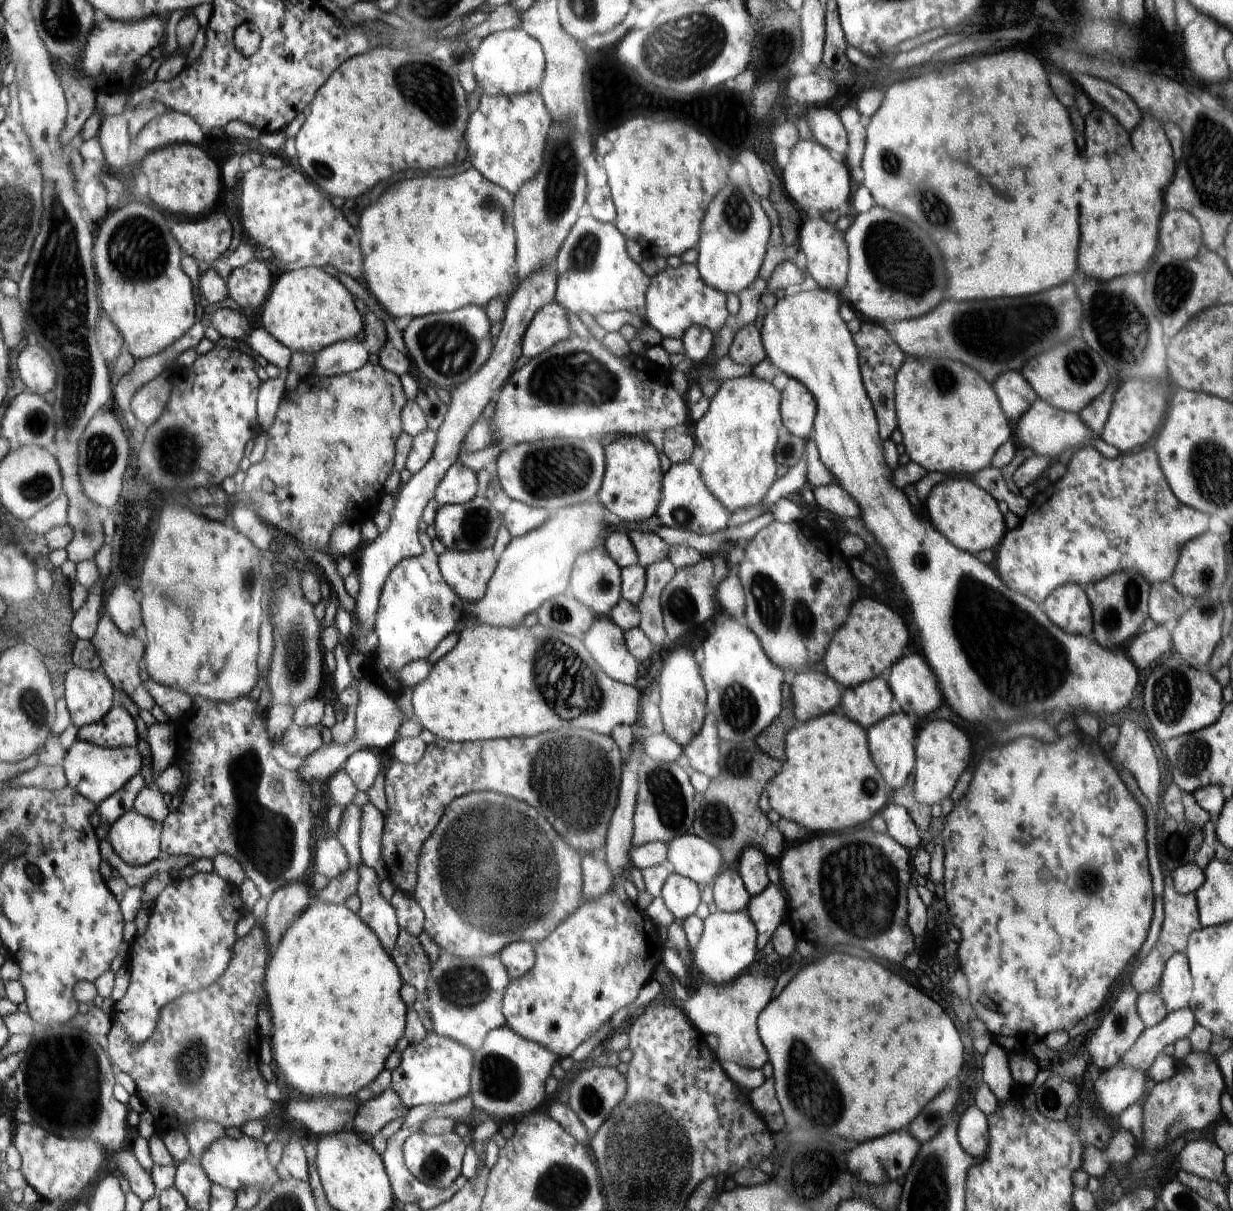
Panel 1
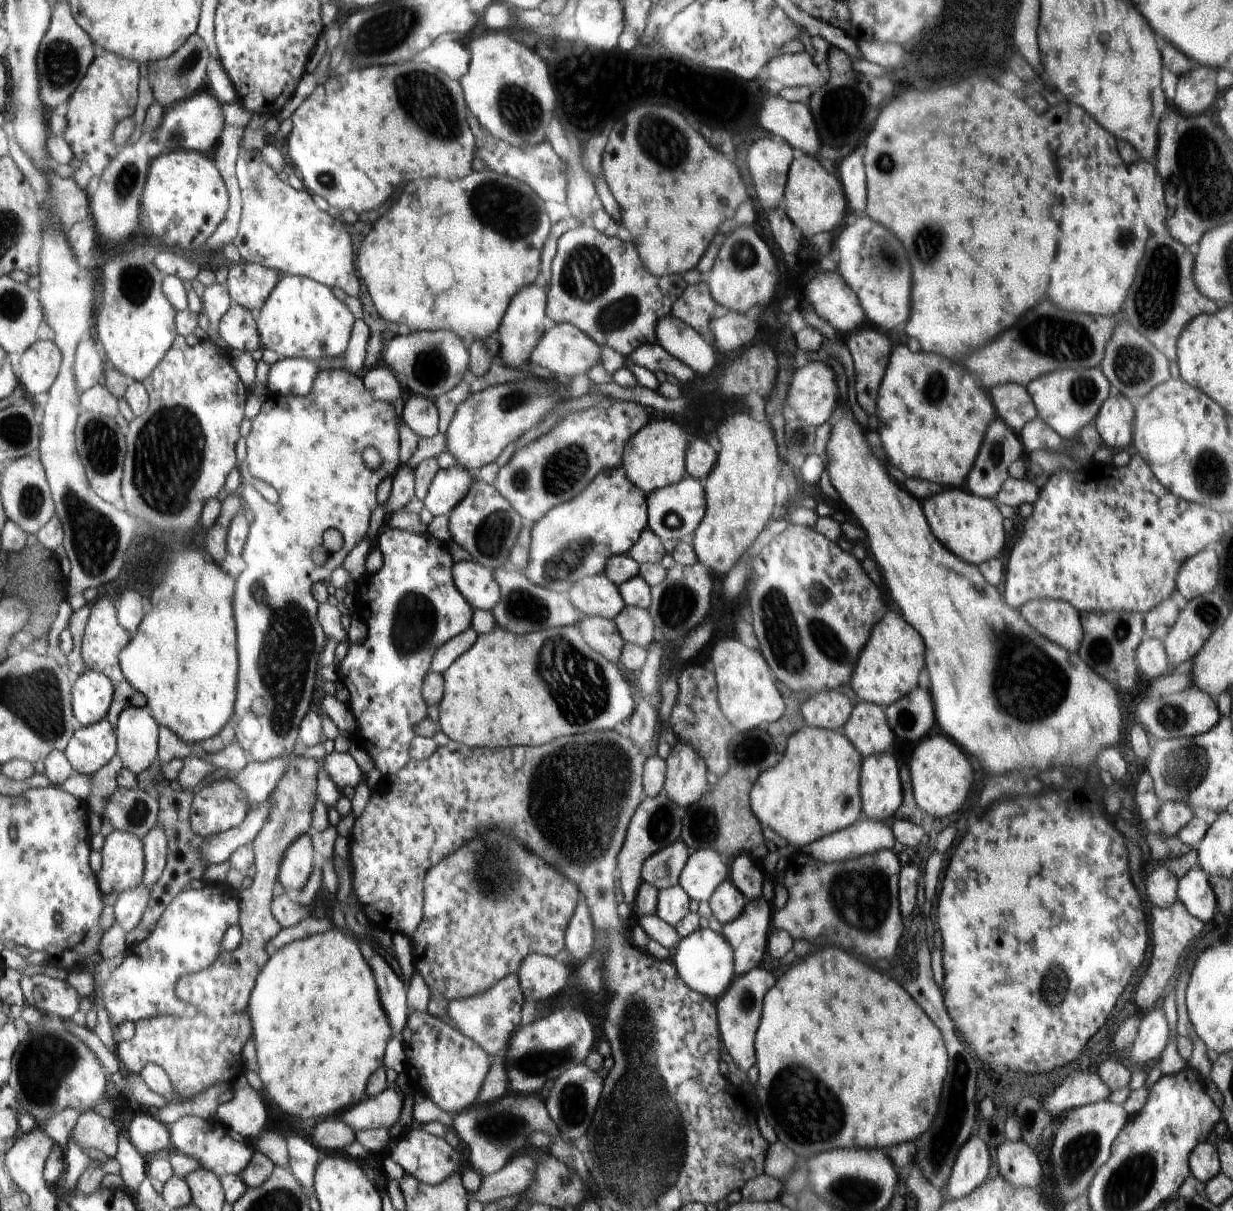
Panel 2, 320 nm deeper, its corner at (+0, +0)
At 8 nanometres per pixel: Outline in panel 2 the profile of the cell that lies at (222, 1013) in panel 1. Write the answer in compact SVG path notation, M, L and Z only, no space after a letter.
M296 755L286 767L271 792L270 810L258 836L250 844L255 851L256 874L252 884L239 893L240 945L234 951L220 952L210 967L184 975L177 984L177 995L184 1004L194 1005L197 1013L190 1017L165 1016L135 1023L136 1035L129 1041L119 1040L118 1056L125 1068L140 1075L148 1063L158 1063L170 1075L176 1092L188 1100L218 1082L230 1082L242 1070L242 1049L253 1034L247 1011L250 993L267 964L266 943L279 934L282 926L272 912L273 886L279 878L279 864L284 851L298 836L311 833L312 810L317 801L316 774L318 761Z

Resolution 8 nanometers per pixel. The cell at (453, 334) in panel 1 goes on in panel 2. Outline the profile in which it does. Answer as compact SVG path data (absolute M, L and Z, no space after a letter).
M412 332L407 336L393 336L385 348L383 364L392 370L401 388L434 402L440 394L450 392L462 380L470 356L462 340L452 332Z

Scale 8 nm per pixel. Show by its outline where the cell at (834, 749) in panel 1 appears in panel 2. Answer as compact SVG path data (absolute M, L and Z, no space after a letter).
M806 725L789 736L778 764L759 774L750 792L752 812L760 824L766 824L789 844L801 849L823 836L842 831L863 816L859 783L863 759L859 749L842 732Z

